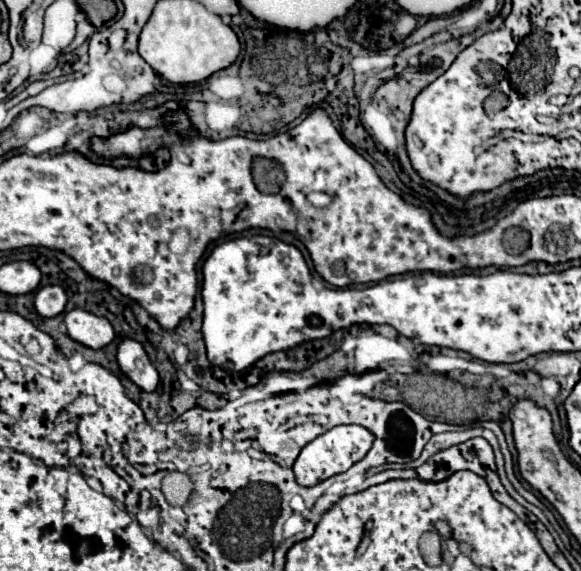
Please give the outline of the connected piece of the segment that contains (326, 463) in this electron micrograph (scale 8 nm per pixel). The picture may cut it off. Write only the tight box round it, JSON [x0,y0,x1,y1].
[292,424,374,486]

